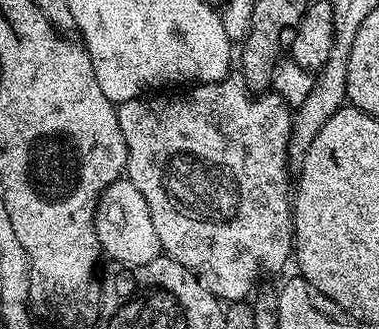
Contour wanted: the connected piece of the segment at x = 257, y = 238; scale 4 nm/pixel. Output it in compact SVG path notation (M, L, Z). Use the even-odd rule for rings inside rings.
M235 71L230 75L222 77L219 81L214 81L208 85L200 85L198 83L192 84L188 93L171 93L168 97L159 97L163 95L144 95L142 97L134 97L128 101L122 102L118 106L119 122L121 123L121 131L125 135L125 143L127 144L127 167L125 170L126 180L133 183L133 187L137 187L137 191L141 191L141 195L145 195L145 203L149 203L149 215L153 215L153 228L157 230L157 239L161 246L162 252L168 257L172 257L177 263L181 263L181 267L185 267L191 274L199 280L207 290L215 297L219 298L220 302L230 303L233 301L247 301L251 296L250 293L254 291L255 284L258 283L262 277L267 277L270 273L279 273L286 267L287 261L292 260L293 246L295 244L295 222L293 220L293 173L287 170L289 166L289 158L287 152L289 151L289 139L291 138L291 119L293 116L292 110L289 108L286 101L274 91L263 91L256 95L250 87L245 83L242 73Z

